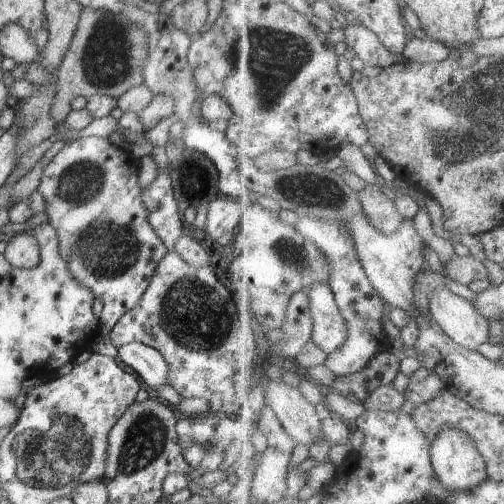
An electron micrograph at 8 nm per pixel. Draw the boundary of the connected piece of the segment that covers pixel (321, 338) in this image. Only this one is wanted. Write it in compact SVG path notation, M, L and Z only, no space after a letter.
M331 282L312 286L310 298L315 322L313 340L328 355L336 353L348 342L350 332Z

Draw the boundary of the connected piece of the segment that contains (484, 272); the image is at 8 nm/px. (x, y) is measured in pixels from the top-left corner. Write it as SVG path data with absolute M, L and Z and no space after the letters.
M454 255L452 260L444 262L446 274L450 278L462 285L469 285L478 280L490 280L492 284L492 276L485 261L482 262L476 256L458 256Z

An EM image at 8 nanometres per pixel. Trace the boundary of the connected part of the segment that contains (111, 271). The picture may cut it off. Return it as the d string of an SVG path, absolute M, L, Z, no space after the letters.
M81 137L69 143L44 168L37 191L43 196L48 222L57 233L60 254L68 264L72 278L92 290L102 301L98 335L108 334L118 320L140 302L148 289L158 262L167 254L167 247L148 222L148 212L142 202L138 184L140 160L132 153L110 144L101 137Z

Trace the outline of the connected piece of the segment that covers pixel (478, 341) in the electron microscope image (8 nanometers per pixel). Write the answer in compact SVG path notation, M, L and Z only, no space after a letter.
M444 286L438 288L434 294L432 294L433 305L432 313L437 322L440 322L440 326L450 334L451 338L454 338L456 342L468 348L468 350L478 350L482 344L490 343L490 320L476 308L474 301L466 300L458 294L454 294L450 288Z

